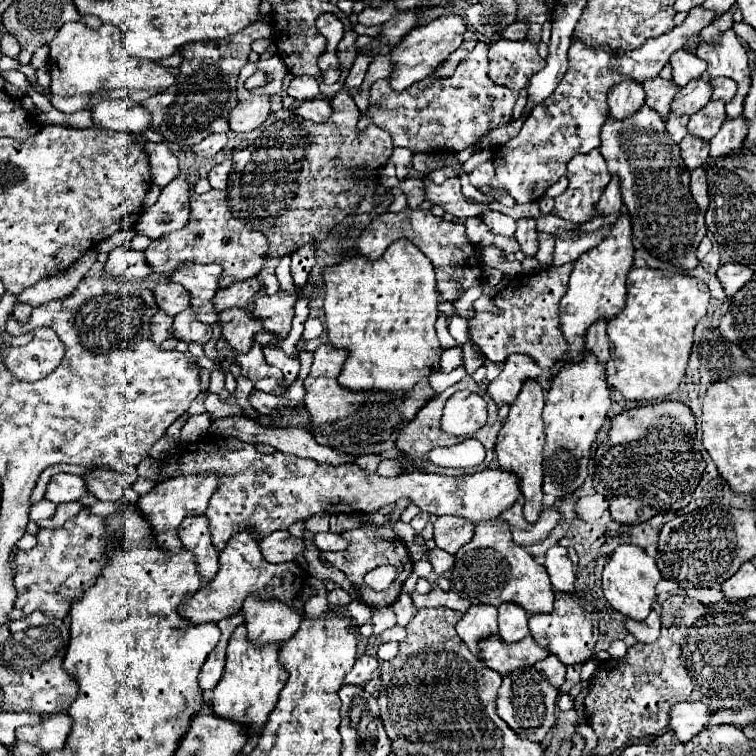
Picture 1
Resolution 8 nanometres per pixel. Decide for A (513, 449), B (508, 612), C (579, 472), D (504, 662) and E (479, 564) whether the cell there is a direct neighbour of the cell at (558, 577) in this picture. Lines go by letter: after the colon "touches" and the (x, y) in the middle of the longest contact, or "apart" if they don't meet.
A: apart
B: apart
C: apart
D: apart
E: touches (549, 577)

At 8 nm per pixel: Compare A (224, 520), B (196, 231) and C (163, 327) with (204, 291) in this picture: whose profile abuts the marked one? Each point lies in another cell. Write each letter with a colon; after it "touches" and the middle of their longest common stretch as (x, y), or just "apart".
A: apart
B: touches (202, 264)
C: apart

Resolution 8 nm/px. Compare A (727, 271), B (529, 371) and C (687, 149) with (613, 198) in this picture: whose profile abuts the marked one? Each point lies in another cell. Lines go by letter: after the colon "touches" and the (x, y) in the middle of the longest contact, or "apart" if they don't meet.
A: apart
B: apart
C: apart

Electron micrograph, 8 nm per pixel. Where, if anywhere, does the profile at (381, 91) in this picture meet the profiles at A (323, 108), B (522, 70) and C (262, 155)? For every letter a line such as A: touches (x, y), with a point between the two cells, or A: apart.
A: apart
B: touches (489, 74)
C: touches (385, 131)

